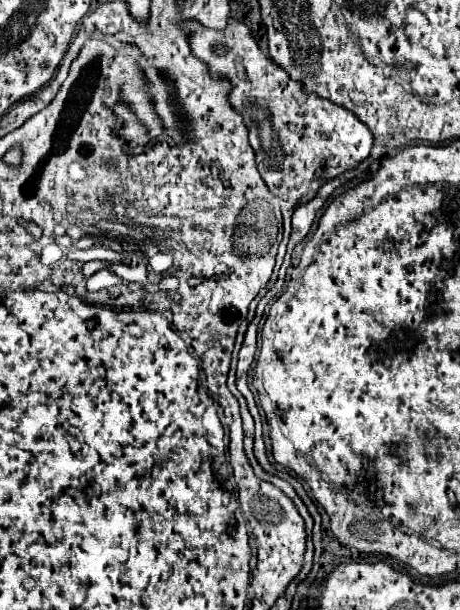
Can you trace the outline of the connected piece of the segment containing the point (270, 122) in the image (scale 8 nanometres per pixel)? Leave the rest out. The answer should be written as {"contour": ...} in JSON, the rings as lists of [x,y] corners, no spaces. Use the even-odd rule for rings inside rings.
{"contour":[[[229,17],[227,29],[221,29],[221,31],[203,29],[203,25],[191,25],[191,51],[201,61],[207,61],[207,65],[211,65],[211,69],[215,69],[215,73],[223,73],[223,77],[231,77],[231,85],[235,85],[235,89],[231,89],[231,97],[227,97],[227,101],[231,101],[233,109],[241,109],[239,113],[243,115],[245,125],[249,129],[249,143],[255,151],[259,175],[269,185],[269,191],[277,199],[281,199],[283,227],[285,227],[285,235],[289,235],[291,213],[295,211],[295,207],[311,201],[311,197],[315,197],[315,193],[319,191],[321,185],[343,175],[345,171],[355,169],[361,161],[365,161],[369,157],[369,153],[373,149],[371,129],[367,129],[367,125],[363,125],[363,121],[359,121],[359,117],[355,117],[355,113],[351,113],[349,109],[343,109],[315,93],[303,91],[303,83],[293,81],[281,65],[273,63],[273,59],[269,59],[259,49],[259,43],[253,37],[251,27],[235,17]],[[269,137],[277,139],[273,153],[269,151],[271,149]]]}

